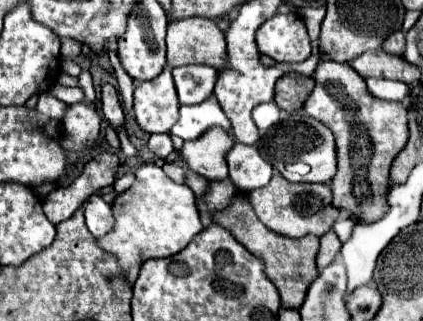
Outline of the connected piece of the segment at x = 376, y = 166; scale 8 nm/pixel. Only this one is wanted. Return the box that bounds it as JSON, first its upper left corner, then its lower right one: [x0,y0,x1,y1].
[305,59,407,223]

